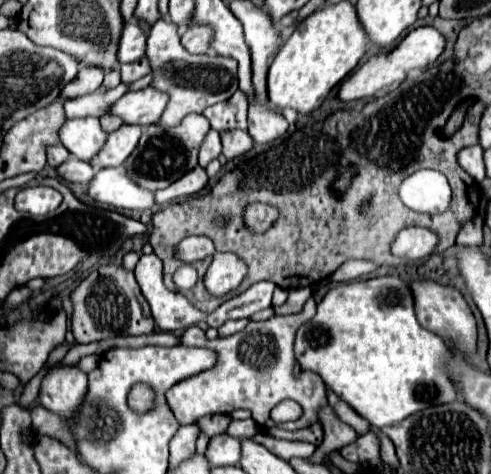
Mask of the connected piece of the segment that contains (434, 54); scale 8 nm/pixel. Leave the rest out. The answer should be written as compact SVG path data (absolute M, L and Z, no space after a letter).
M430 25L416 27L398 43L396 49L392 49L390 53L376 55L376 57L368 59L358 71L354 71L348 79L344 79L342 85L340 85L338 97L342 101L374 97L382 87L388 87L392 83L402 83L410 69L424 69L424 67L432 65L444 53L444 47L446 47L446 37L438 29L434 29Z

